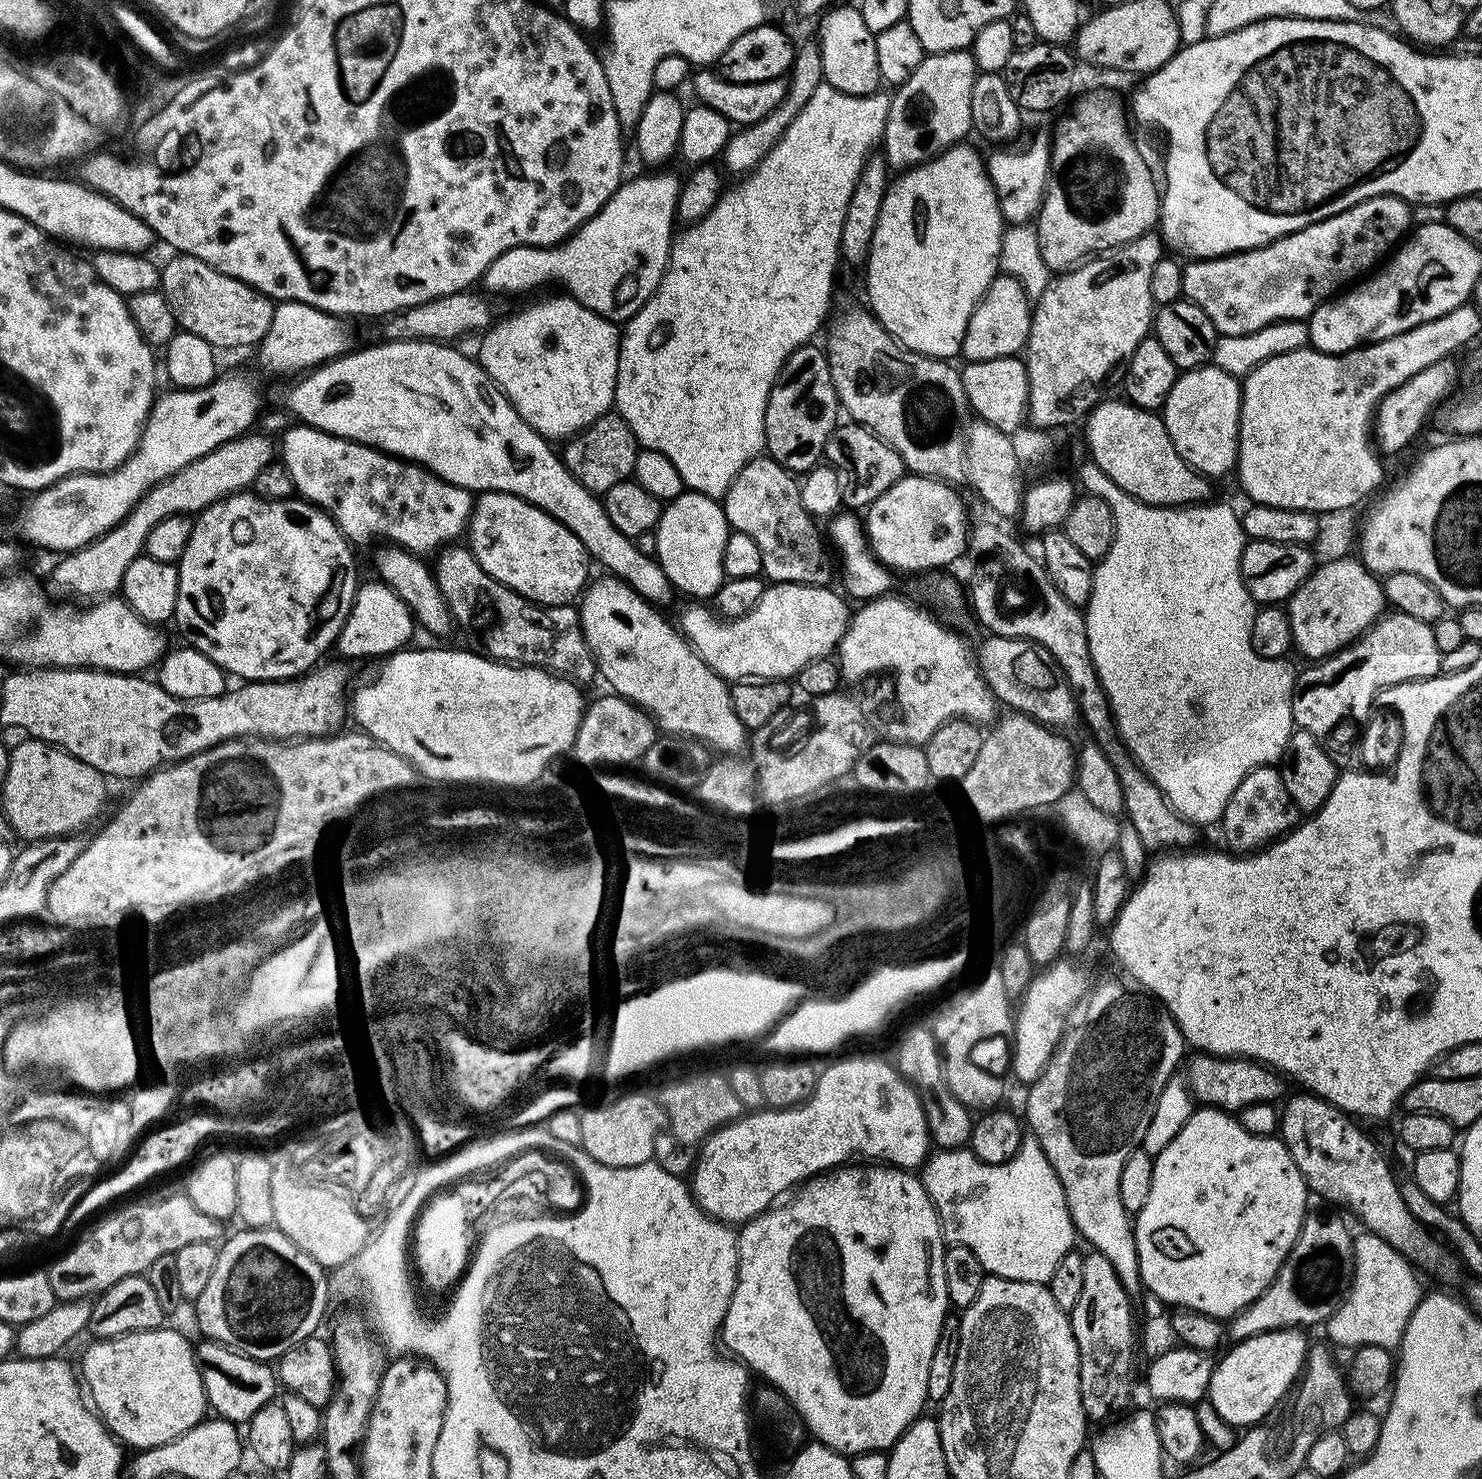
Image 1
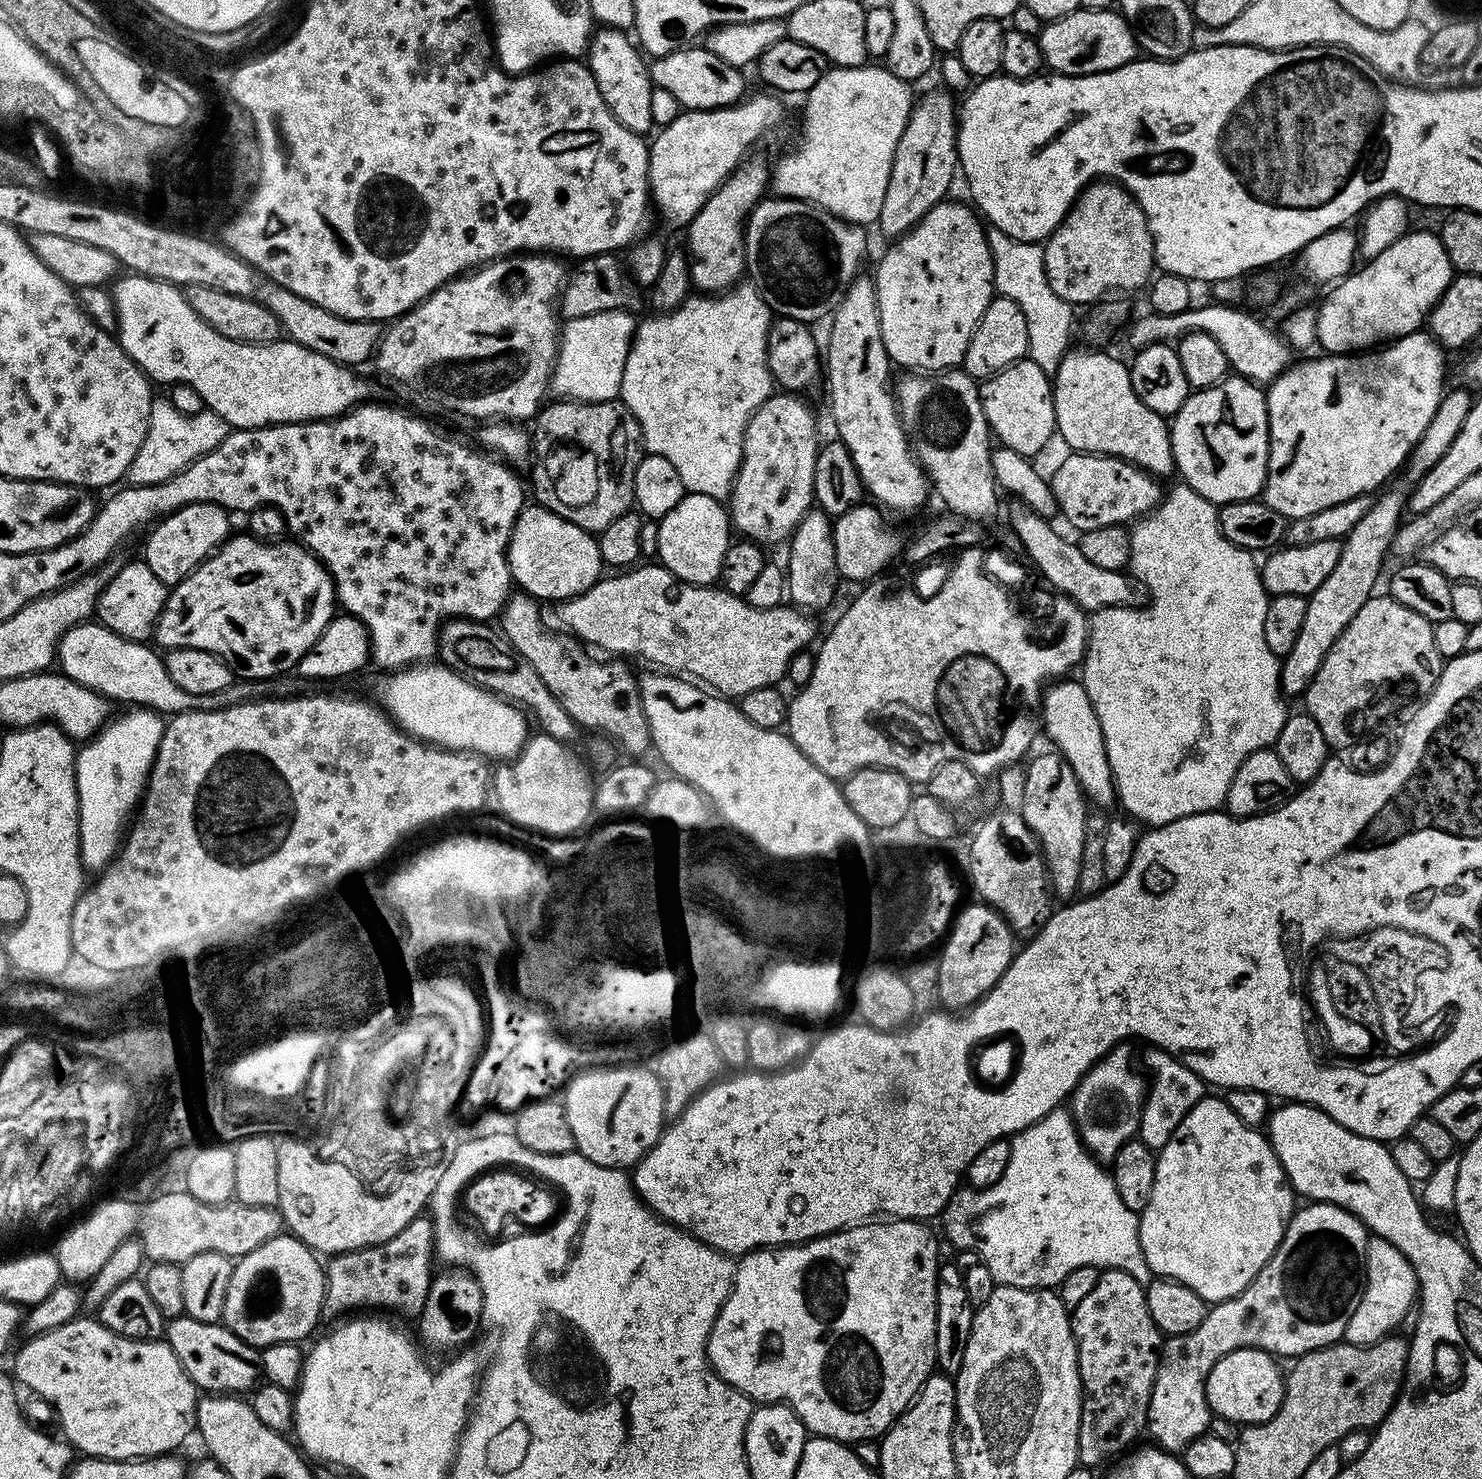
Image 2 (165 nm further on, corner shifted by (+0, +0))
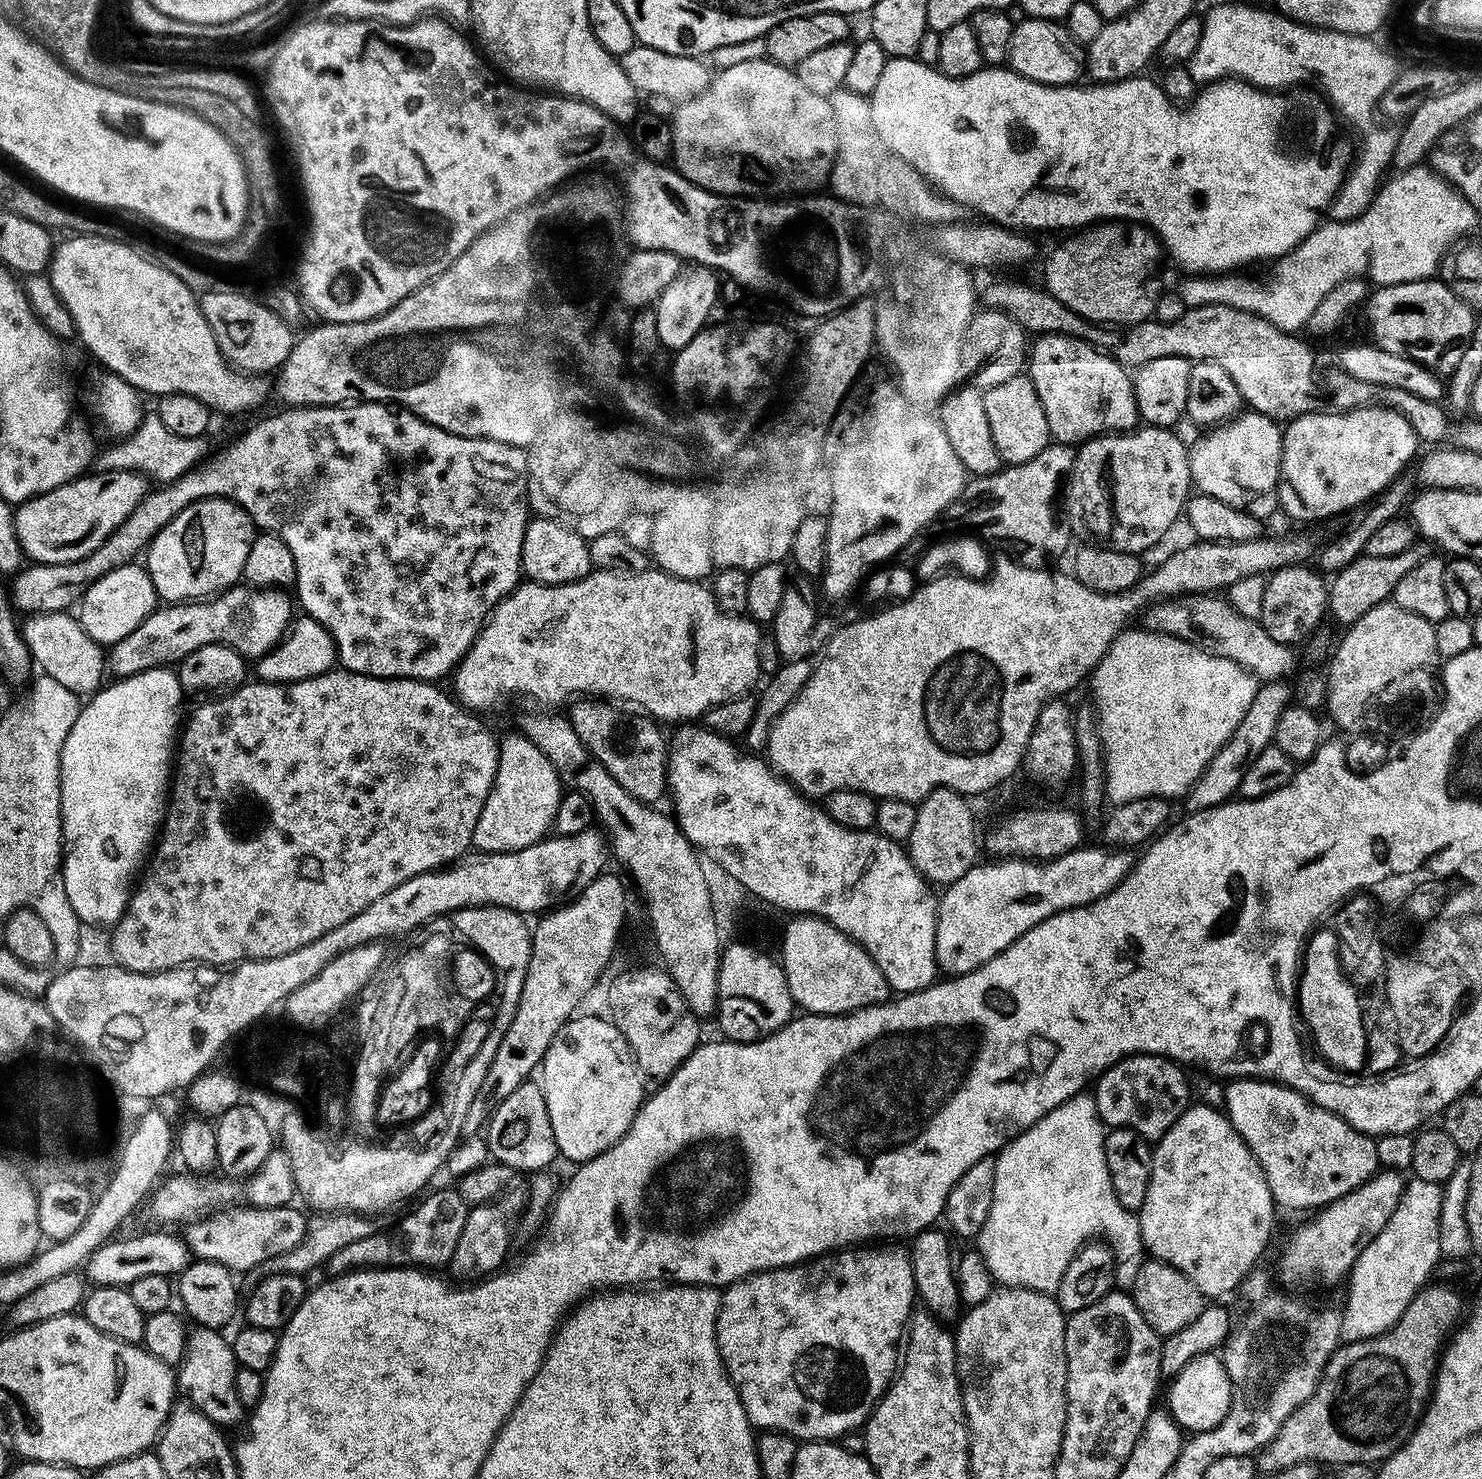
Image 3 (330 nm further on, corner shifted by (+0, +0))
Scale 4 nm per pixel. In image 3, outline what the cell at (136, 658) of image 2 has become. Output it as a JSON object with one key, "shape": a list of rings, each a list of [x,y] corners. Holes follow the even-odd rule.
{"shape":[[[37,612],[29,615],[28,620],[23,621],[22,635],[26,646],[30,650],[35,667],[41,673],[50,678],[55,678],[57,682],[62,682],[62,686],[66,686],[66,690],[77,694],[92,694],[97,691],[105,683],[106,677],[106,652],[101,645],[94,642],[94,638],[90,638],[90,634],[86,634],[86,630],[82,630],[79,619],[75,615],[63,612]]]}

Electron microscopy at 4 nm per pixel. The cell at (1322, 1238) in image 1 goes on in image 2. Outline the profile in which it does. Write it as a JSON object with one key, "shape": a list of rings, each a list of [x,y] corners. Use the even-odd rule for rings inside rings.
{"shape":[[[1308,1202],[1303,1205],[1305,1208],[1297,1207],[1292,1213],[1292,1219],[1289,1220],[1284,1237],[1279,1246],[1274,1250],[1274,1254],[1266,1262],[1266,1266],[1262,1266],[1262,1270],[1250,1282],[1250,1286],[1246,1286],[1246,1290],[1242,1290],[1234,1298],[1222,1300],[1213,1303],[1209,1307],[1206,1318],[1202,1318],[1198,1330],[1190,1330],[1190,1334],[1178,1334],[1177,1336],[1169,1336],[1163,1341],[1160,1350],[1160,1360],[1158,1361],[1158,1370],[1154,1378],[1154,1386],[1150,1394],[1150,1406],[1148,1407],[1148,1423],[1146,1425],[1147,1435],[1152,1435],[1151,1443],[1155,1447],[1163,1448],[1166,1452],[1173,1454],[1183,1453],[1184,1447],[1190,1442],[1194,1442],[1202,1435],[1209,1431],[1208,1423],[1214,1420],[1212,1407],[1208,1404],[1206,1398],[1206,1386],[1210,1370],[1225,1356],[1239,1348],[1261,1348],[1263,1352],[1271,1352],[1277,1357],[1292,1356],[1291,1358],[1299,1358],[1305,1356],[1307,1352],[1313,1352],[1319,1348],[1325,1348],[1331,1344],[1338,1344],[1344,1340],[1344,1331],[1350,1322],[1350,1318],[1354,1314],[1354,1310],[1358,1306],[1360,1296],[1364,1293],[1364,1277],[1366,1275],[1366,1261],[1368,1259],[1368,1242],[1370,1233],[1365,1228],[1359,1216],[1352,1212],[1348,1212],[1345,1208],[1340,1208],[1336,1204],[1327,1202]]]}

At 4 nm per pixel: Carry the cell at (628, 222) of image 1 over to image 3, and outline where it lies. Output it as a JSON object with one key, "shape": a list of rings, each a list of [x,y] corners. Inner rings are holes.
{"shape":[[[767,58],[719,69],[711,77],[708,88],[675,109],[670,127],[671,159],[676,171],[699,188],[725,196],[776,198],[781,194],[804,194],[819,189],[816,187],[829,179],[840,145],[831,99],[810,90],[791,67]]]}

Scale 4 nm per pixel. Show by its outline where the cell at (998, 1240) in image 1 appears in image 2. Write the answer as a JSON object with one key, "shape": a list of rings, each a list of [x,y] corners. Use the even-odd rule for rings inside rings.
{"shape":[[[1063,1107],[1056,1108],[1050,1114],[1043,1116],[1038,1122],[1034,1122],[1030,1126],[1026,1126],[1026,1130],[1016,1133],[1011,1137],[1012,1153],[1010,1154],[1010,1162],[1006,1166],[1006,1174],[1002,1174],[1002,1178],[998,1178],[998,1182],[994,1182],[994,1186],[989,1188],[970,1188],[961,1187],[945,1206],[942,1213],[942,1221],[944,1220],[944,1232],[948,1235],[948,1240],[953,1244],[956,1250],[971,1250],[982,1258],[982,1262],[986,1262],[986,1266],[990,1266],[990,1274],[996,1280],[997,1285],[1005,1288],[1047,1288],[1055,1289],[1066,1278],[1066,1274],[1070,1274],[1074,1270],[1078,1270],[1082,1266],[1090,1266],[1091,1268],[1099,1268],[1107,1270],[1122,1270],[1126,1274],[1130,1274],[1130,1278],[1134,1278],[1142,1285],[1148,1285],[1154,1278],[1150,1266],[1144,1257],[1142,1250],[1142,1242],[1140,1241],[1140,1218],[1137,1213],[1123,1204],[1122,1198],[1118,1198],[1118,1190],[1112,1181],[1111,1171],[1101,1164],[1080,1140],[1080,1135],[1076,1129],[1076,1123],[1072,1121],[1071,1111],[1065,1110]]]}

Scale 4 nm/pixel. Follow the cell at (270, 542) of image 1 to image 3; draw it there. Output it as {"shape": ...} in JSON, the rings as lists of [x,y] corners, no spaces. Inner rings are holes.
{"shape":[[[233,586],[207,600],[157,607],[134,634],[126,634],[122,642],[107,649],[107,671],[116,678],[133,676],[185,660],[194,650],[211,644],[225,644],[245,658],[259,658],[288,631],[294,619],[292,604],[294,608],[293,597],[284,590]]]}

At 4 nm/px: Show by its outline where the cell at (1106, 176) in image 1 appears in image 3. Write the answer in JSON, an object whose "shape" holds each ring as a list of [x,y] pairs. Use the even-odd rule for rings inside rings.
{"shape":[[[1097,222],[1069,236],[1072,237],[1062,241],[1044,264],[1042,284],[1049,294],[1093,324],[1141,324],[1155,313],[1156,299],[1162,291],[1160,280],[1156,277],[1156,271],[1160,268],[1162,245],[1155,232],[1139,222]]]}

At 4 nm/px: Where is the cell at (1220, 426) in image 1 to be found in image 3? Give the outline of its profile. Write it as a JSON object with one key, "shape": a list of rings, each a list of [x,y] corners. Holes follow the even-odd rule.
{"shape":[[[1244,410],[1228,423],[1209,427],[1205,432],[1208,433],[1190,444],[1190,470],[1195,491],[1235,508],[1244,508],[1261,518],[1268,518],[1272,511],[1277,511],[1284,449],[1281,425],[1260,412]]]}

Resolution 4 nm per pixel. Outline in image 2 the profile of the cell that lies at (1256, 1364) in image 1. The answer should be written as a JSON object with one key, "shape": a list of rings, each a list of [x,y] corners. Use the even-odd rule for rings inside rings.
{"shape":[[[1239,1348],[1230,1354],[1226,1354],[1210,1370],[1206,1386],[1206,1398],[1212,1407],[1213,1413],[1224,1420],[1233,1420],[1236,1426],[1247,1426],[1249,1424],[1261,1424],[1270,1418],[1280,1409],[1280,1403],[1284,1400],[1285,1377],[1280,1376],[1280,1368],[1277,1357],[1271,1352],[1263,1352],[1261,1348]]]}

